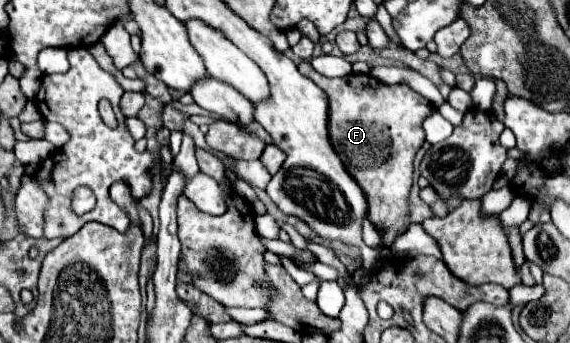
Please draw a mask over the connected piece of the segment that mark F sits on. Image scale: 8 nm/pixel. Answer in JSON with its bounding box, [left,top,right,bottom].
[298,62,432,246]

